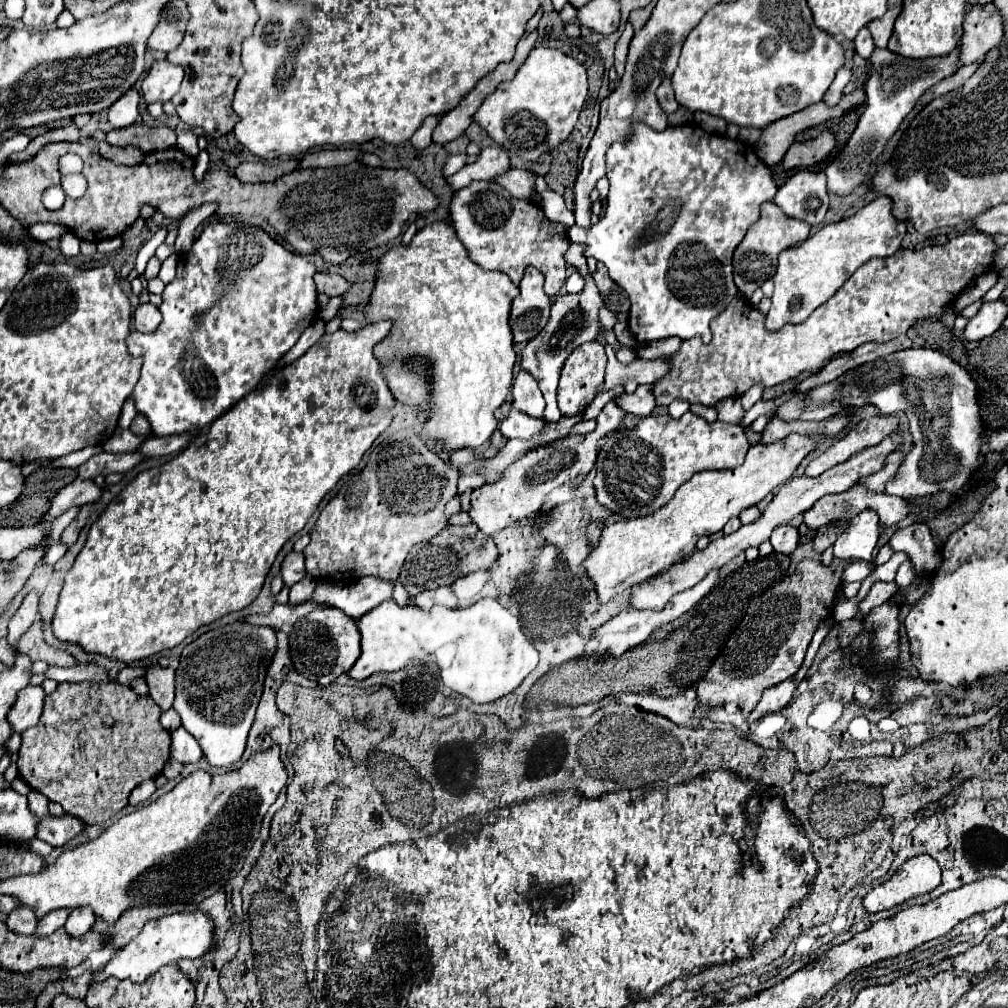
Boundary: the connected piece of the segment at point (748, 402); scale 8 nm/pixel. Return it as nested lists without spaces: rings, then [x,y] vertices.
[[[753,385],[753,387],[741,397],[741,405],[743,405],[743,409],[745,409],[745,411],[751,409],[751,407],[761,399],[761,393],[763,393],[763,387],[761,387],[761,385]]]

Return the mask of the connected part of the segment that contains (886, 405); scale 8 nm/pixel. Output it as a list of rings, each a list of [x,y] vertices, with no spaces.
[[[913,347],[863,363],[845,381],[817,385],[815,389],[809,389],[803,399],[797,391],[795,397],[781,403],[771,413],[757,417],[751,429],[761,433],[771,417],[779,417],[783,421],[823,421],[845,407],[859,409],[863,405],[875,405],[883,415],[903,411],[909,419],[913,451],[905,457],[903,467],[899,467],[899,475],[887,483],[883,493],[903,499],[933,495],[937,491],[963,493],[981,453],[983,423],[979,417],[977,395],[977,385],[963,367],[953,363],[941,351]]]

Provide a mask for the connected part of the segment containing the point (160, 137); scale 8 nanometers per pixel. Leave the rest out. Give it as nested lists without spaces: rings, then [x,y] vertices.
[[[133,123],[125,129],[113,129],[107,133],[107,143],[117,147],[139,147],[143,153],[163,151],[167,147],[175,147],[175,131],[167,125],[163,127],[149,127],[143,123]]]

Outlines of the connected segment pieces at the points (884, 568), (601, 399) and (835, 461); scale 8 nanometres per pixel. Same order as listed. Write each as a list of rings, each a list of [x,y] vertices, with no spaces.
[[[893,553],[893,557],[891,557],[887,563],[877,565],[875,573],[869,575],[869,583],[873,585],[875,581],[893,581],[893,579],[895,579],[895,571],[897,571],[897,567],[899,567],[903,561],[907,561],[907,555],[903,555],[903,553]]]
[[[615,387],[615,389],[611,389],[611,391],[605,391],[605,393],[599,393],[591,403],[589,403],[589,407],[587,407],[587,411],[585,411],[585,417],[583,419],[595,419],[599,413],[601,413],[601,409],[605,407],[605,403],[607,401],[611,401],[617,393],[621,393],[623,391],[623,387]]]
[[[869,417],[859,421],[843,439],[839,439],[837,443],[833,443],[823,455],[819,455],[817,459],[813,459],[807,469],[805,475],[821,475],[823,471],[845,463],[851,455],[879,445],[885,437],[889,437],[893,431],[899,429],[899,419],[897,417]]]

